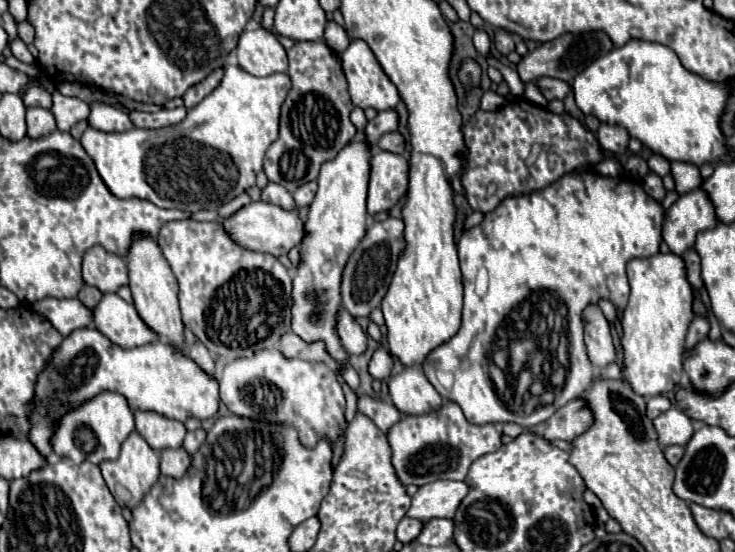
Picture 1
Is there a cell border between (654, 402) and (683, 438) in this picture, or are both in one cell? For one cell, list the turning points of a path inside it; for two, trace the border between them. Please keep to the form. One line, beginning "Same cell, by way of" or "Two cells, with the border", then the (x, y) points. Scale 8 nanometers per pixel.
Two cells, with the border (653, 421), (655, 418), (657, 418), (657, 416), (660, 416), (663, 412), (669, 410), (669, 408), (671, 408), (672, 405)

